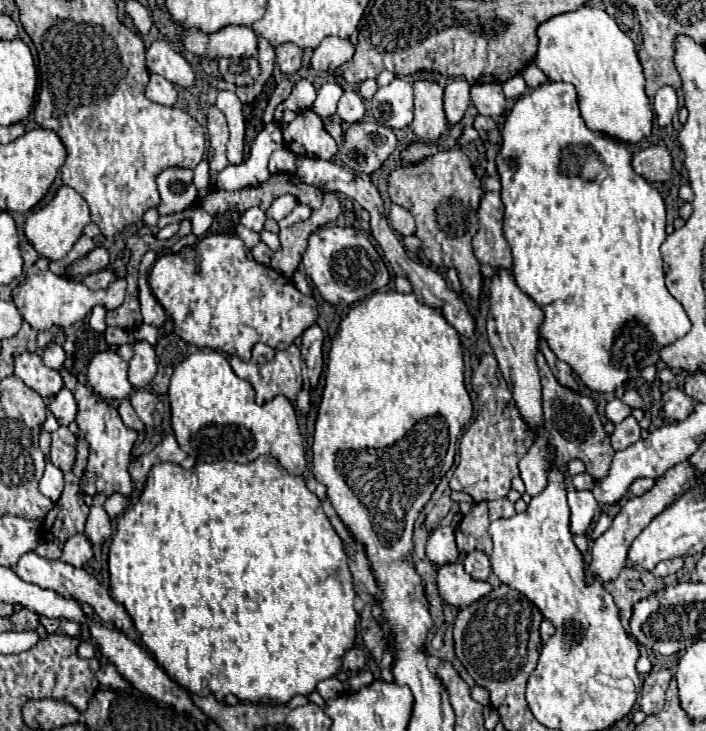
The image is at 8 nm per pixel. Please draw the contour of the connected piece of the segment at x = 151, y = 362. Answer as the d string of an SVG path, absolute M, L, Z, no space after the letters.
M147 341L133 343L133 359L129 361L129 383L135 389L143 389L157 373L157 357L153 345Z

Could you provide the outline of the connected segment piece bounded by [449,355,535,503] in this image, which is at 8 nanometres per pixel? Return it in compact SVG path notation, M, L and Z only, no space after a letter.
M483 355L479 367L473 371L471 389L477 393L479 403L483 403L477 419L465 431L459 445L459 465L455 467L455 477L449 485L453 491L469 493L477 503L501 499L511 489L511 479L519 475L519 461L529 451L535 441L533 431L521 419L513 395L501 375L495 355Z

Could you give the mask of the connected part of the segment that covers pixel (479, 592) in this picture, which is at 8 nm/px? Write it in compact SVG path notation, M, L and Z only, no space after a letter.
M449 563L439 567L439 577L437 577L437 595L453 605L453 607L467 607L475 601L479 601L483 595L491 591L489 583L477 583L471 579L461 563Z

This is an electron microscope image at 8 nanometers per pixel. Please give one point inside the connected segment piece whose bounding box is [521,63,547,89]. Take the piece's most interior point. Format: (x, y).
(533, 77)

